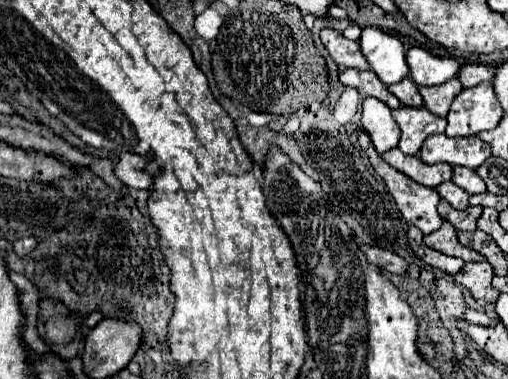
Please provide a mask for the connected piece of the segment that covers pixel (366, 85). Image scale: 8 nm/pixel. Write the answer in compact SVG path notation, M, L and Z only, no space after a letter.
M343 69L339 71L339 81L345 87L353 87L369 97L377 97L383 103L387 103L391 109L397 109L401 103L395 95L391 95L387 91L387 87L377 79L377 75L373 71L359 71L359 69Z

